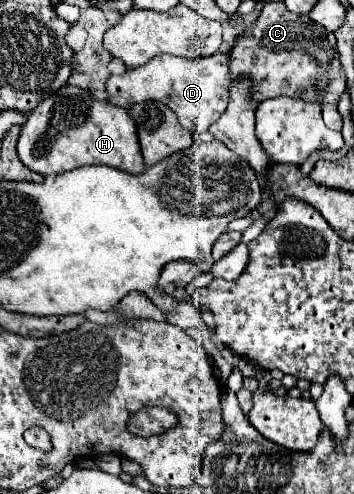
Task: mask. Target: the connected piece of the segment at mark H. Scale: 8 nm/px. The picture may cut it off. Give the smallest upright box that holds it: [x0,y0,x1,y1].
[17,85,145,175]

